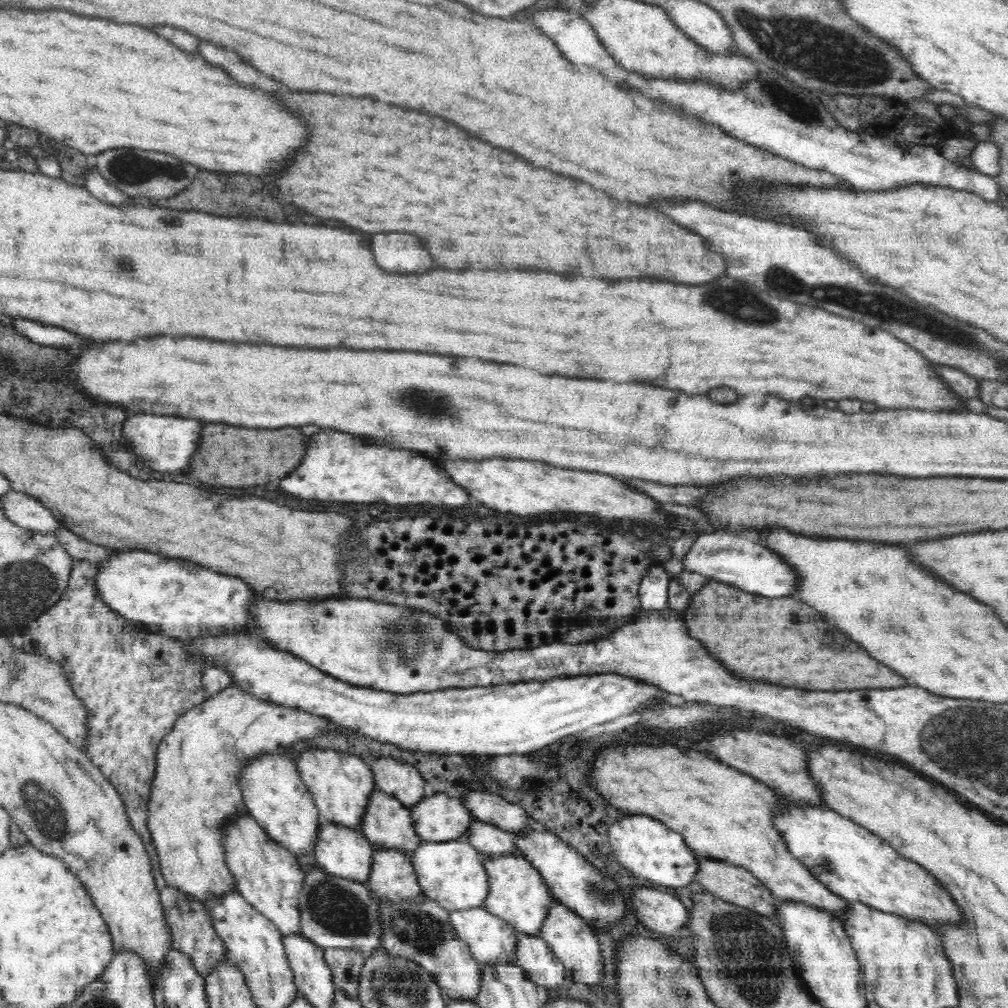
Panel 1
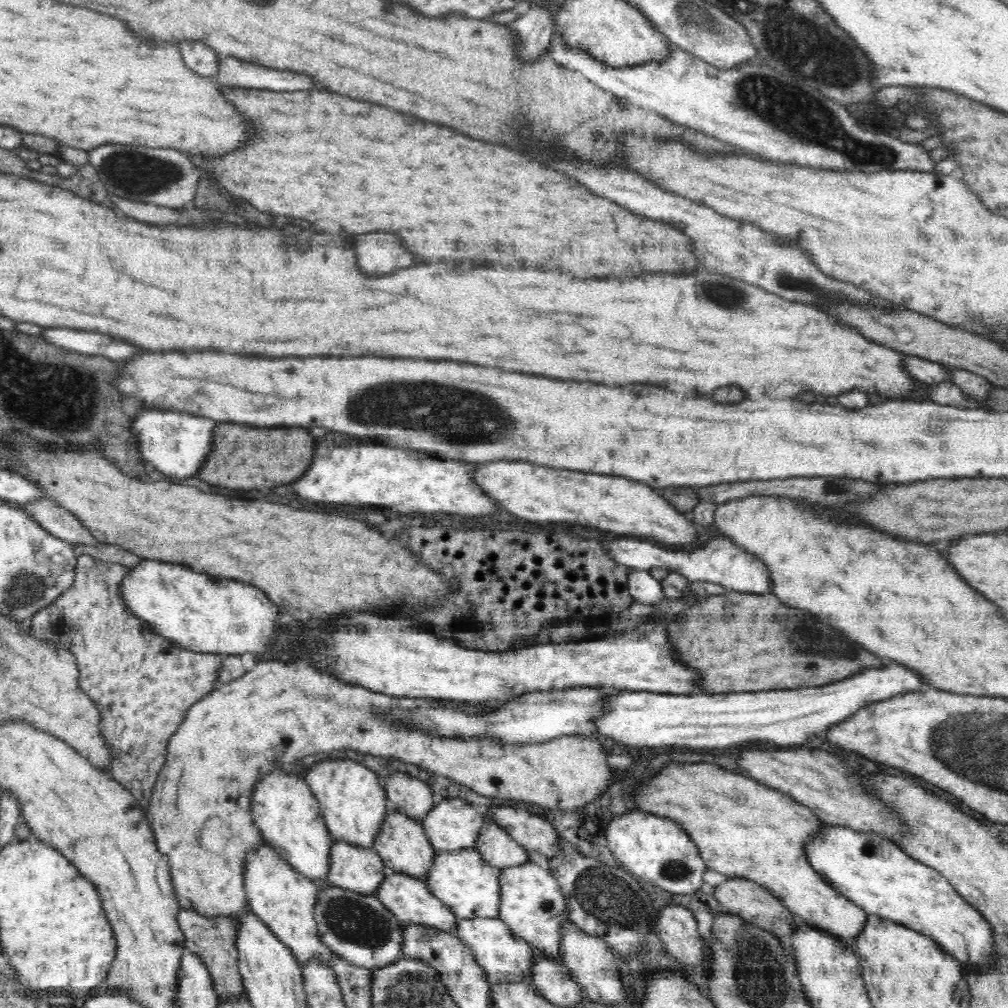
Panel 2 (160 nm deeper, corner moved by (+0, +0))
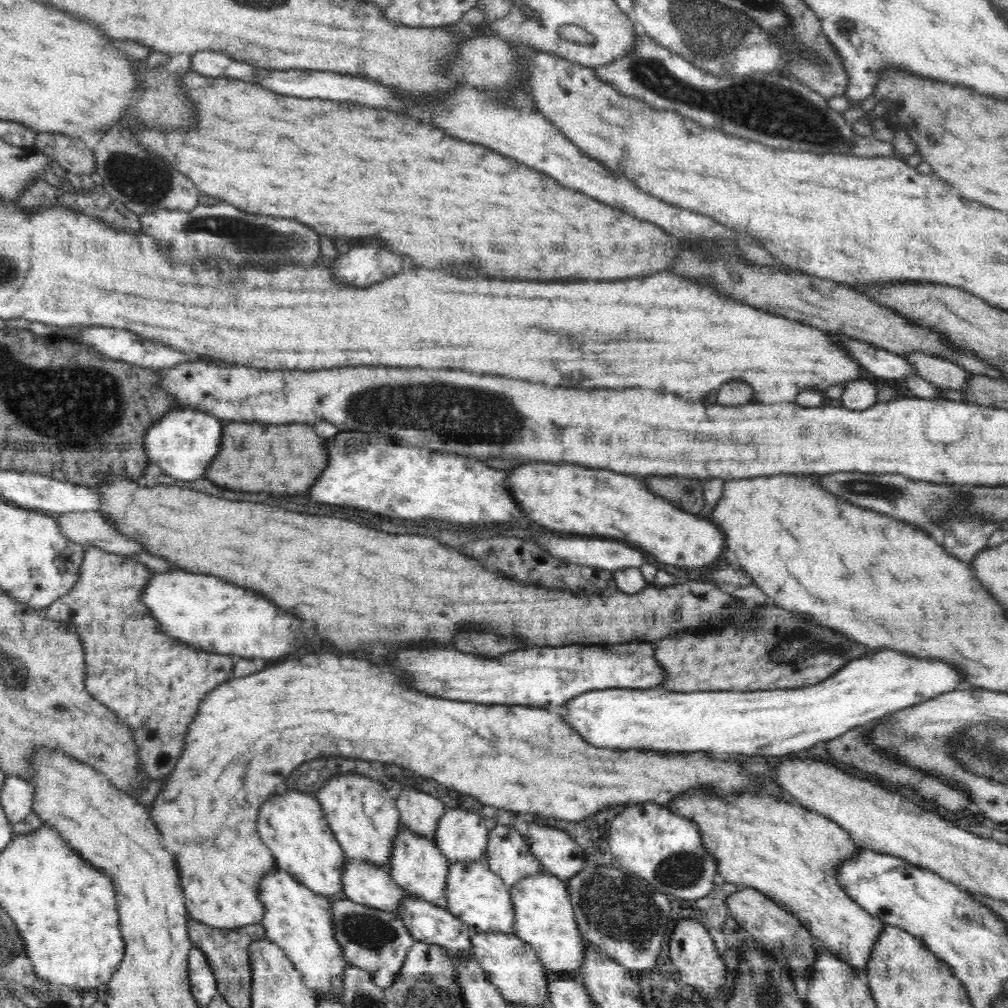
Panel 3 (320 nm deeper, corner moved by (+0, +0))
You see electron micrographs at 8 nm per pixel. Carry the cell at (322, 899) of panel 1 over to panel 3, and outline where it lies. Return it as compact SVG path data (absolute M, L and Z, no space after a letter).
M344 896L334 900L332 906L334 937L338 939L344 951L344 959L350 965L367 970L376 986L383 989L392 986L396 974L404 966L410 947L416 942L404 926L404 921L392 912L360 905Z

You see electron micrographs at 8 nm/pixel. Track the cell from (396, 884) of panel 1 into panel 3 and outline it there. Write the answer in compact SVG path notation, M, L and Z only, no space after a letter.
M404 892L403 902L397 914L404 921L404 926L416 940L440 945L450 957L472 957L470 934L473 928L462 922L459 917L454 916L448 909L432 905L432 903L426 901L420 901L420 899L414 899L414 897L410 897L410 895Z

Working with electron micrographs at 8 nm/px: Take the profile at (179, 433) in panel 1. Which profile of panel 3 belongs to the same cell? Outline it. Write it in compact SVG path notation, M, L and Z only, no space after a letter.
M173 408L160 421L154 422L146 436L144 446L147 458L157 464L164 474L192 482L200 480L216 454L220 452L222 440L222 420L196 409Z

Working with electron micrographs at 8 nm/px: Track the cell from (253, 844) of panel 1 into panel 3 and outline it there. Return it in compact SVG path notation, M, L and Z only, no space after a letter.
M277 867L260 880L258 894L266 908L261 922L266 937L284 950L296 970L302 973L305 986L314 990L317 998L325 996L342 1002L342 976L350 964L344 959L344 951L334 937L332 902L296 882L291 874Z

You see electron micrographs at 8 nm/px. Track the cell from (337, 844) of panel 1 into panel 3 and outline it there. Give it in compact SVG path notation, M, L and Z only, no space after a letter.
M346 860L342 870L343 896L357 904L392 912L398 915L404 896L404 890L396 884L389 872L383 868L374 866L369 862Z

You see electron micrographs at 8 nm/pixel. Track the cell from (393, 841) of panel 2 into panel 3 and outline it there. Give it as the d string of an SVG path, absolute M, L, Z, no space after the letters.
M401 828L392 842L390 856L390 874L396 884L414 899L426 901L447 909L446 876L451 862L442 854L438 845L432 840L416 835L416 833Z

